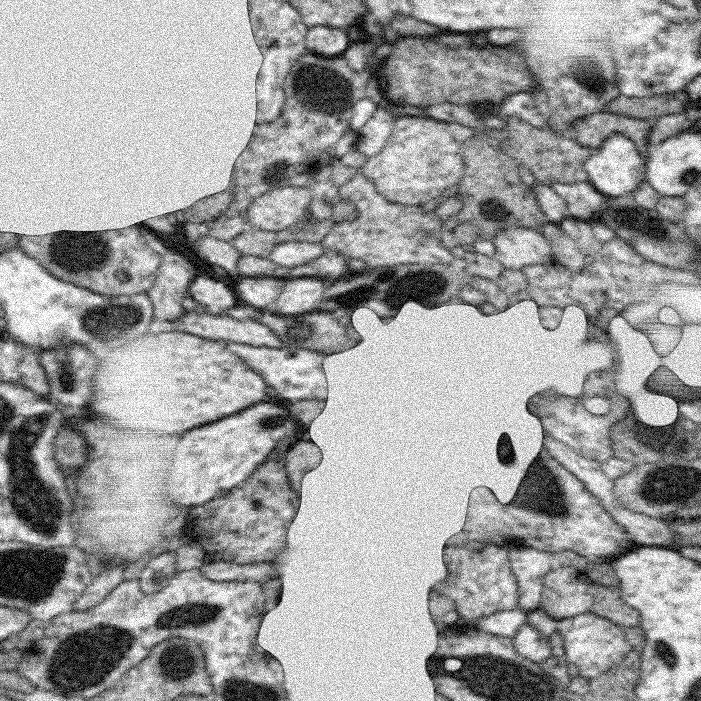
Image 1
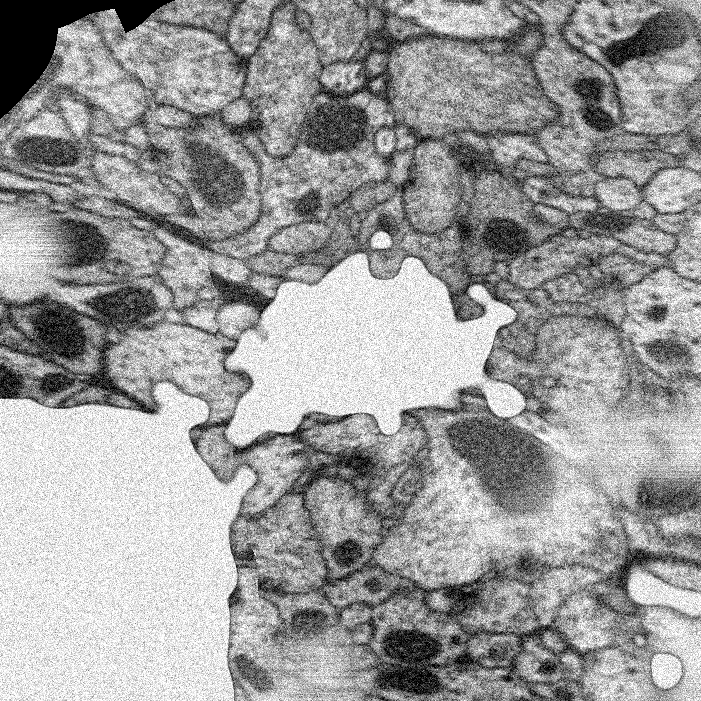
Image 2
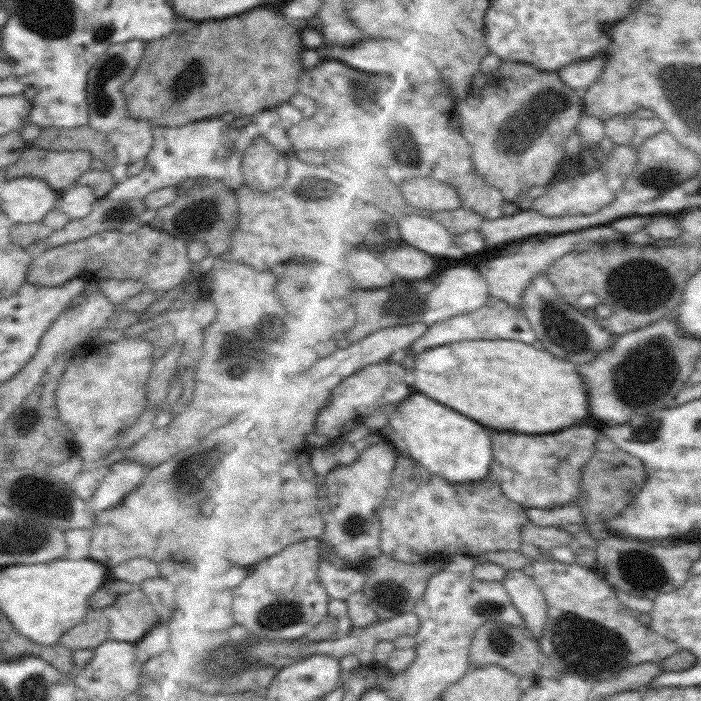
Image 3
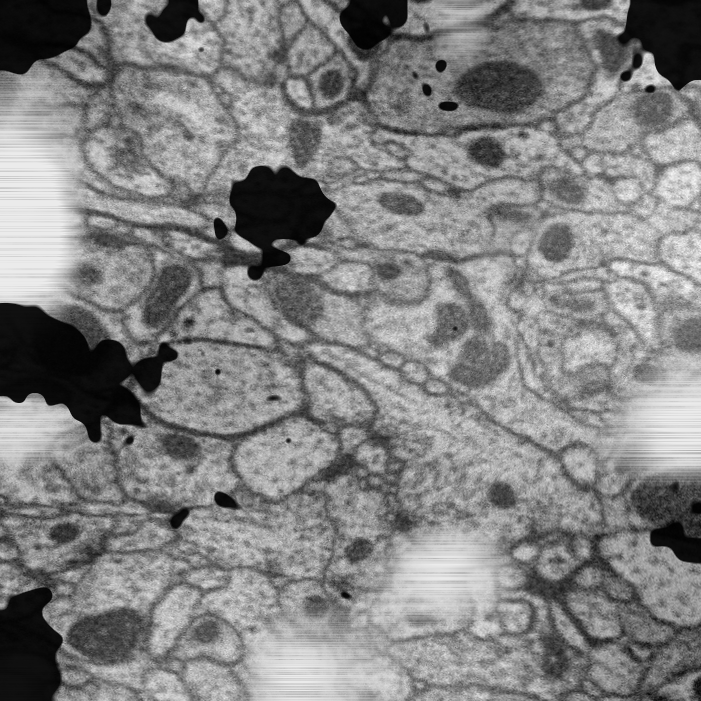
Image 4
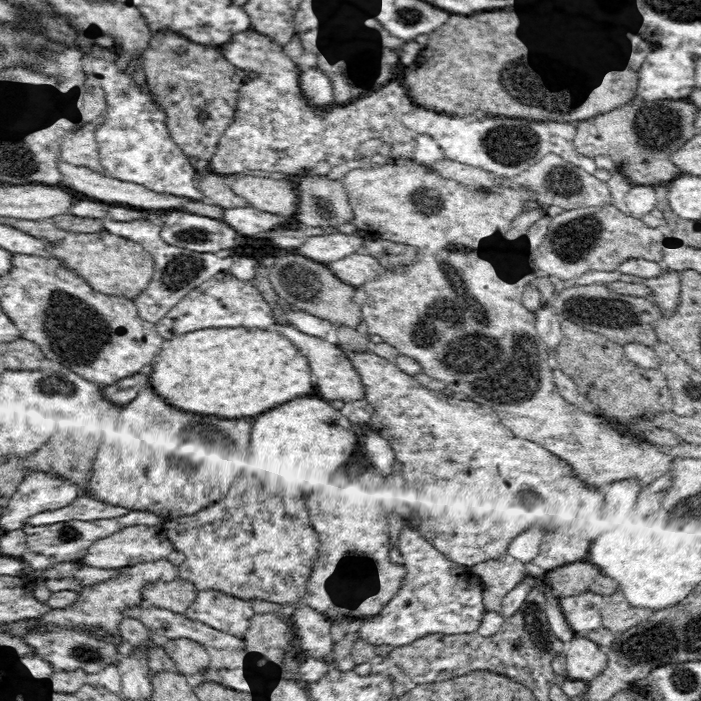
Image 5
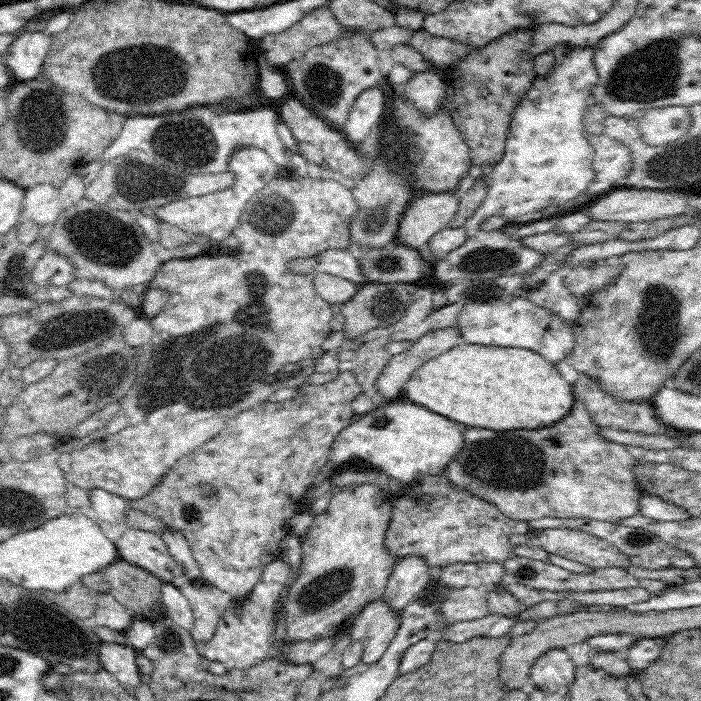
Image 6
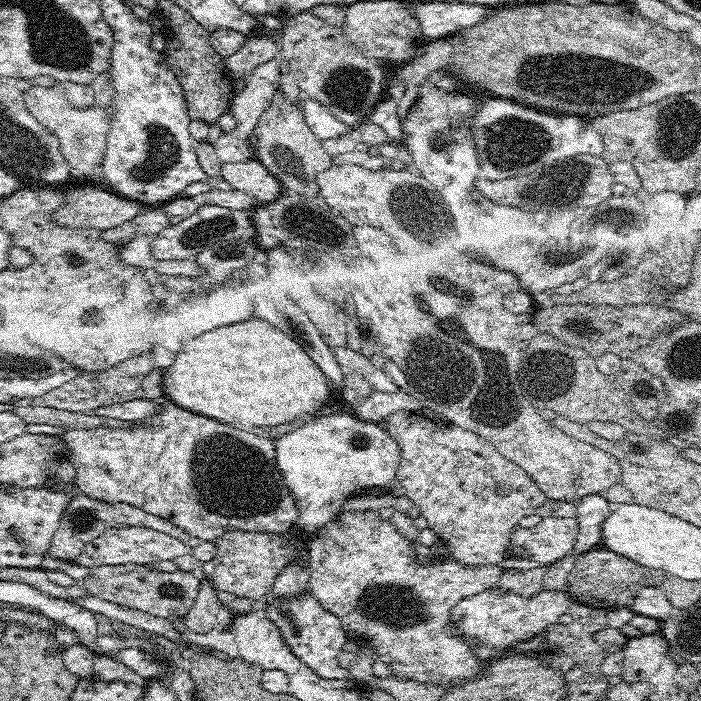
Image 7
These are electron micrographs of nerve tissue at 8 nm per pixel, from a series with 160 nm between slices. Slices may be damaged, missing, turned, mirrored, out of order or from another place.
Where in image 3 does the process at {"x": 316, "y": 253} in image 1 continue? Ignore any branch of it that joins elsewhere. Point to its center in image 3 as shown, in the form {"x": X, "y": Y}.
{"x": 433, "y": 239}

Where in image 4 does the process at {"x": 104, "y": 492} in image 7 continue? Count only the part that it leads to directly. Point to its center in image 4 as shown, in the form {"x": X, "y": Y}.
{"x": 160, "y": 466}

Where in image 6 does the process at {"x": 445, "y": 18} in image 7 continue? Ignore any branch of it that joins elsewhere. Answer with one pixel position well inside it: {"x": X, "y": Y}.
{"x": 254, "y": 24}

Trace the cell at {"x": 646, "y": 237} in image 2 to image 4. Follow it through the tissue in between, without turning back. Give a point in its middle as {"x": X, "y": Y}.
{"x": 592, "y": 194}

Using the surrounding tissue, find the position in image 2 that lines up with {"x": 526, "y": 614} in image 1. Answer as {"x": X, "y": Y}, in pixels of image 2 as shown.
{"x": 534, "y": 644}

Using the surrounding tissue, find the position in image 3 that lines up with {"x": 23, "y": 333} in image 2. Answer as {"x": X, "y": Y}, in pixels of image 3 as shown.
{"x": 678, "y": 390}

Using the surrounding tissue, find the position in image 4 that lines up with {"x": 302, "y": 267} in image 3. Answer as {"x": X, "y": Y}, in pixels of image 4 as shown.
{"x": 417, "y": 266}

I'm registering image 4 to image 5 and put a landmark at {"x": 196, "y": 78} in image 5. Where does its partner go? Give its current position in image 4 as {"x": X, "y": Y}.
{"x": 181, "y": 94}

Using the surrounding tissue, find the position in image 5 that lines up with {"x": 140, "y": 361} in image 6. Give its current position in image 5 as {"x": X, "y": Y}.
{"x": 550, "y": 347}

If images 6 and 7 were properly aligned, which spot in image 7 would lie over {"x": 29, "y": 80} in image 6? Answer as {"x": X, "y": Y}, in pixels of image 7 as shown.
{"x": 696, "y": 91}

